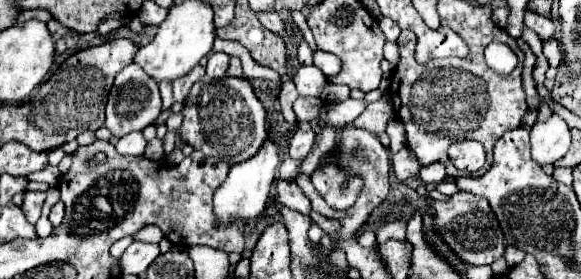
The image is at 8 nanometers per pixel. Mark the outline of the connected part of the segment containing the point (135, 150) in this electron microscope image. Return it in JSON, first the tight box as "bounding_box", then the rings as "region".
{"bounding_box":[115,132,147,156],"region":[[[131,132],[131,134],[123,136],[123,138],[115,144],[117,152],[123,154],[123,156],[127,156],[127,154],[131,154],[131,156],[141,156],[143,150],[145,150],[145,146],[147,146],[147,142],[143,140],[141,132]]]}

